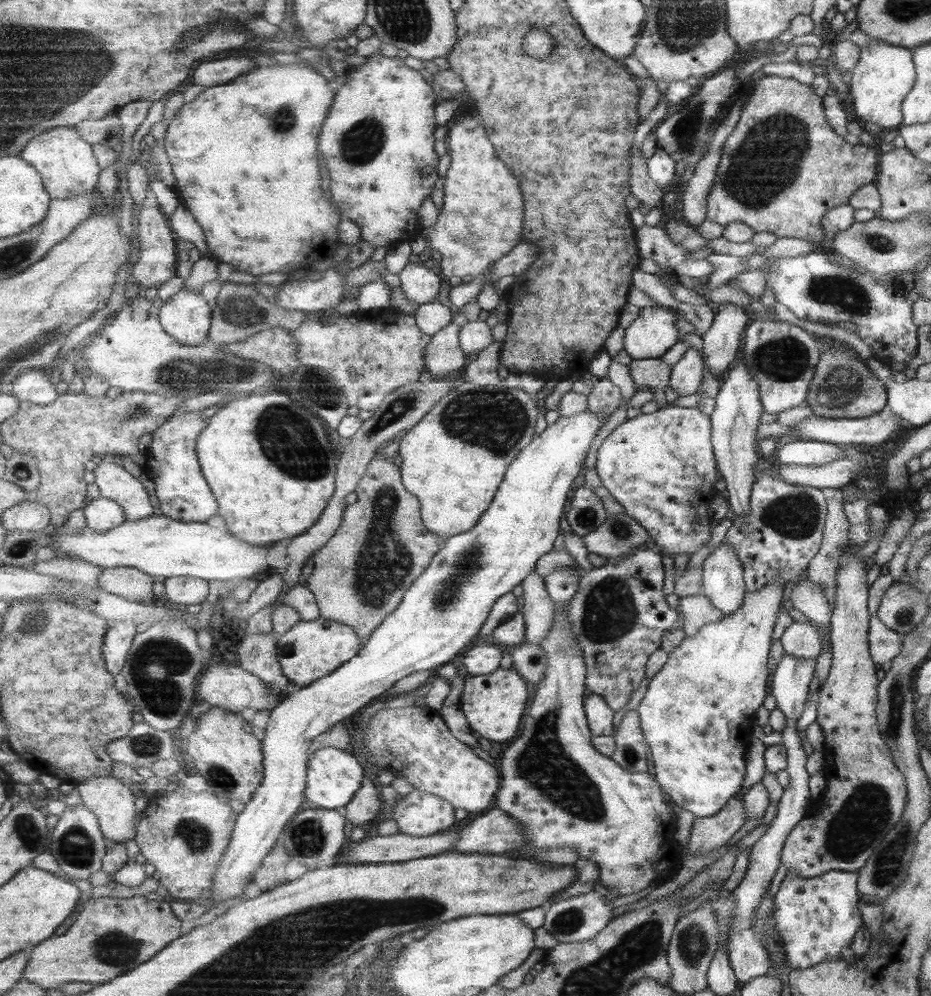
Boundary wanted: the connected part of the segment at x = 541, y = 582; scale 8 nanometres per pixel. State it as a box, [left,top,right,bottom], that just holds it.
[523,571,557,646]

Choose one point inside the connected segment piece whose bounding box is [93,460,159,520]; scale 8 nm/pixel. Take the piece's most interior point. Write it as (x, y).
(115, 482)

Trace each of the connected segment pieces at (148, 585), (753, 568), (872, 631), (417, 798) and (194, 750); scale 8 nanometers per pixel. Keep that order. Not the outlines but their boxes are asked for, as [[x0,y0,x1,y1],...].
[[100,567,154,603],[724,463,827,592],[869,616,901,664],[394,789,456,837],[188,705,264,805]]

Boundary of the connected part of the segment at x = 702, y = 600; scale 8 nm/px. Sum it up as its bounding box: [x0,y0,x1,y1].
[680,594,723,636]

